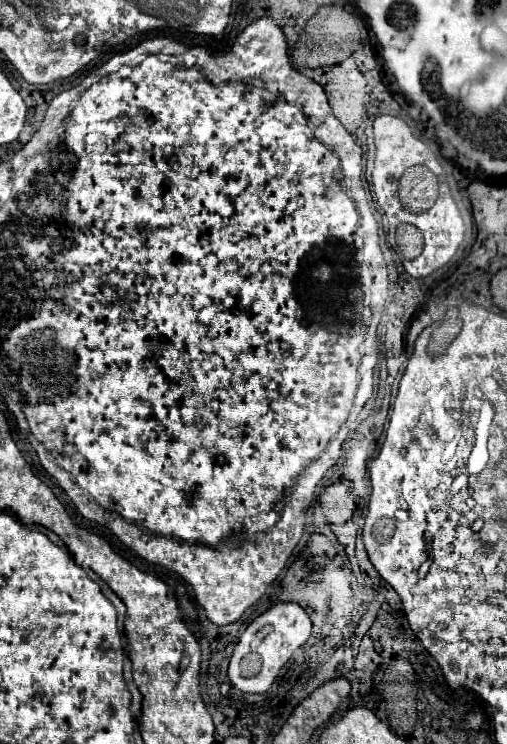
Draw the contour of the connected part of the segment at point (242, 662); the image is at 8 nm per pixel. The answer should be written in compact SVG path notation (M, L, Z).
M293 601L275 603L265 613L255 617L243 631L229 661L229 681L243 693L265 693L279 669L289 661L293 651L301 647L311 635L311 619L305 609Z

